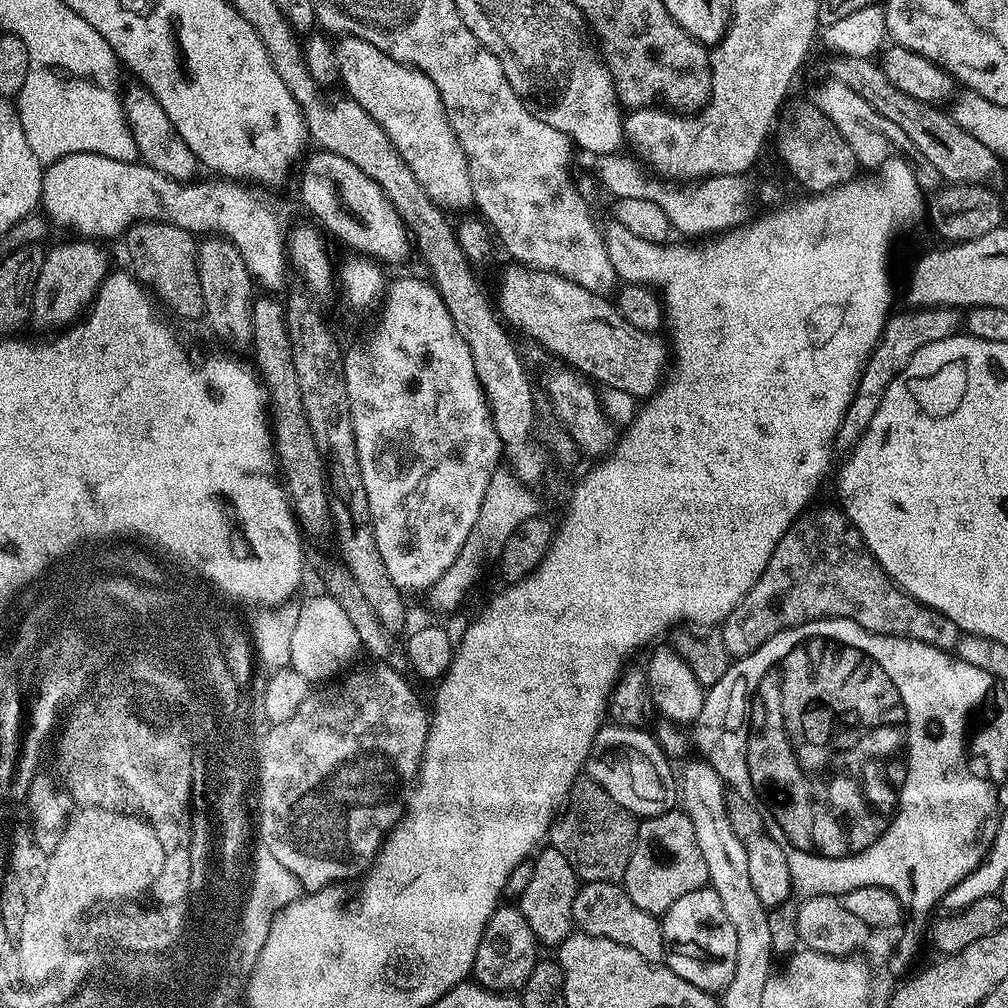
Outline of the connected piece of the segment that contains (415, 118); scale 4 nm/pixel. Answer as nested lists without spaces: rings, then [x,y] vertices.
[[[343,37],[336,44],[336,56],[340,59],[340,84],[348,91],[345,93],[386,130],[386,138],[390,138],[394,150],[406,162],[410,174],[418,178],[422,190],[449,213],[471,209],[472,187],[466,154],[450,126],[438,86],[417,68],[390,58],[362,38]]]

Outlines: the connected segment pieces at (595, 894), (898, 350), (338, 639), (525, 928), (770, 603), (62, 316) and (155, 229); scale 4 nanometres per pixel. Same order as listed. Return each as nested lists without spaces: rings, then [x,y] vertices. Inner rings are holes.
[[[584,882],[576,889],[576,897],[572,903],[572,923],[577,929],[598,938],[610,938],[610,942],[618,942],[646,958],[651,964],[664,964],[664,935],[660,929],[661,921],[646,910],[638,910],[634,902],[625,894],[623,887],[616,882]]]
[[[916,306],[913,312],[900,312],[889,315],[884,323],[884,333],[880,336],[875,350],[872,351],[864,369],[860,371],[860,380],[856,384],[856,393],[848,404],[844,420],[840,423],[839,443],[850,446],[859,439],[864,429],[868,427],[870,418],[879,404],[880,395],[886,390],[886,386],[898,375],[900,369],[906,366],[906,362],[922,346],[930,342],[938,342],[942,338],[950,338],[957,335],[962,324],[962,316],[952,306]]]
[[[320,594],[300,604],[298,624],[290,639],[290,652],[286,660],[295,672],[302,674],[302,678],[312,682],[318,676],[322,679],[320,681],[326,682],[339,677],[345,671],[343,668],[347,666],[348,660],[354,659],[356,651],[360,652],[361,648],[358,633],[346,611],[332,596]]]
[[[497,907],[494,915],[489,918],[471,971],[473,981],[481,988],[501,994],[523,989],[538,959],[538,941],[524,916],[517,907],[504,907]]]
[[[809,507],[800,513],[800,517],[782,534],[778,546],[774,546],[774,554],[770,554],[770,562],[766,562],[766,570],[762,570],[762,578],[734,606],[734,610],[719,625],[722,642],[726,646],[729,657],[739,658],[754,654],[758,646],[767,644],[774,634],[784,632],[788,628],[799,628],[811,620],[853,620],[871,632],[887,636],[909,636],[912,640],[926,642],[935,648],[955,649],[962,635],[960,627],[946,614],[928,608],[904,589],[898,587],[882,570],[882,566],[874,558],[874,554],[866,546],[862,534],[850,522],[850,518],[839,507]]]
[[[87,238],[73,239],[69,244],[60,244],[44,252],[44,261],[32,291],[31,327],[67,329],[81,315],[79,312],[83,308],[85,311],[86,306],[95,300],[110,271],[108,256],[99,248],[99,243]]]
[[[141,222],[128,229],[125,240],[130,260],[129,269],[141,285],[151,289],[154,294],[156,292],[178,315],[201,319],[204,313],[204,298],[196,266],[198,242],[195,235],[168,223]]]

